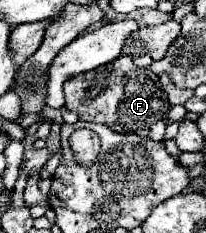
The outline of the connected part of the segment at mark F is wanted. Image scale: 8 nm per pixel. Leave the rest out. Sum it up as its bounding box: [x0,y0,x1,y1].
[63,55,171,141]

